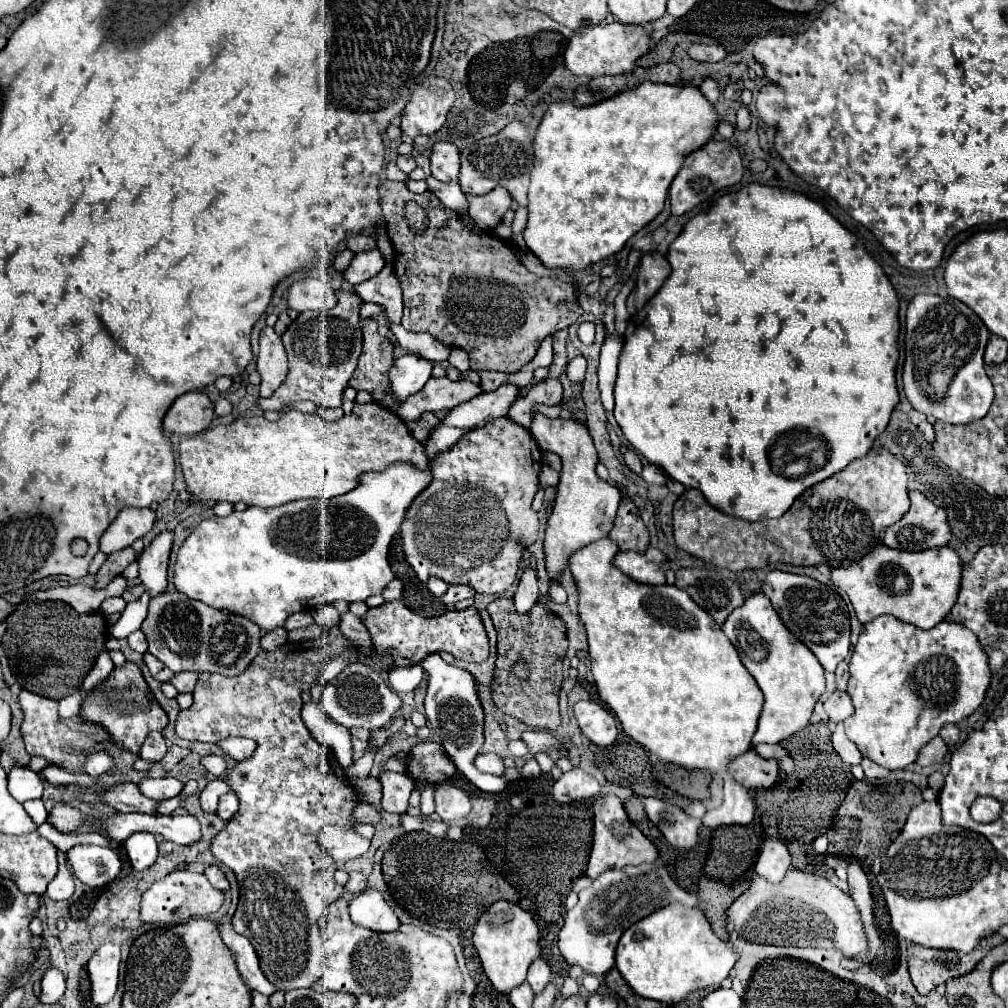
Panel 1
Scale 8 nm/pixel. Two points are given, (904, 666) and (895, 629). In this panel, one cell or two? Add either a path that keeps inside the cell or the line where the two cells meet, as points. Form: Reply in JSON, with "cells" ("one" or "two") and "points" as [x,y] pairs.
{"cells":"one","points":[[901,665],[899,658],[887,643]]}

